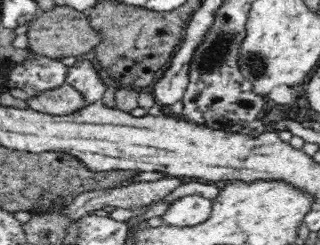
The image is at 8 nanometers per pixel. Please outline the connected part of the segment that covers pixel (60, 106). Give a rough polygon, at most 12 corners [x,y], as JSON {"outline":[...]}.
{"outline":[[69,83],[27,100],[29,108],[61,116],[87,106]]}

